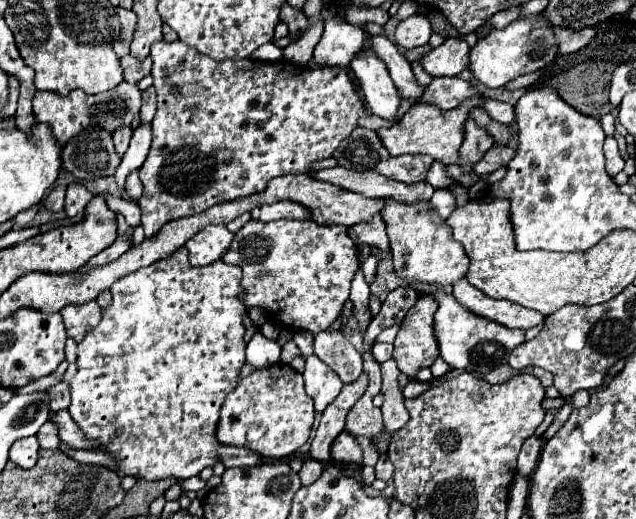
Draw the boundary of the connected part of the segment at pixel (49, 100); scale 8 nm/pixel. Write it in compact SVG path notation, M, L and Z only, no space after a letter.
M120 82L116 88L102 92L98 96L88 96L82 90L72 90L68 96L60 96L56 92L36 92L34 94L34 116L36 122L44 122L50 126L52 136L64 148L76 134L90 126L100 126L104 130L114 132L120 126L130 126L132 120L140 112L140 90L138 84Z

